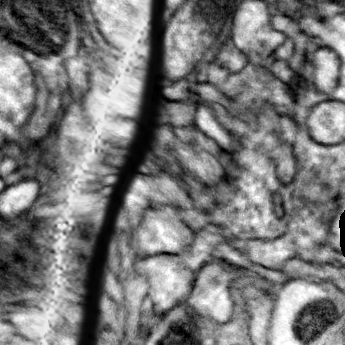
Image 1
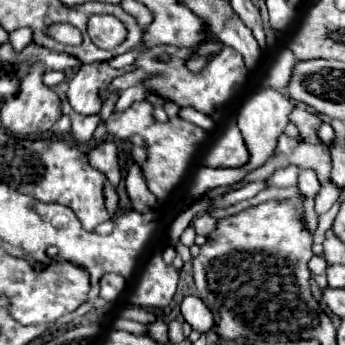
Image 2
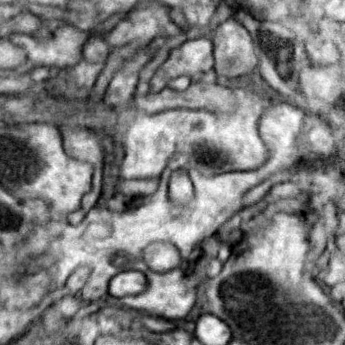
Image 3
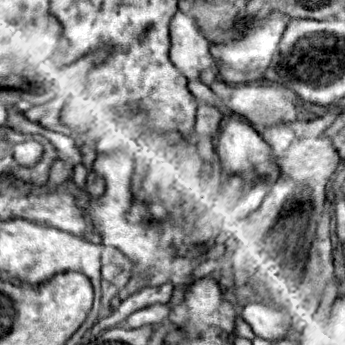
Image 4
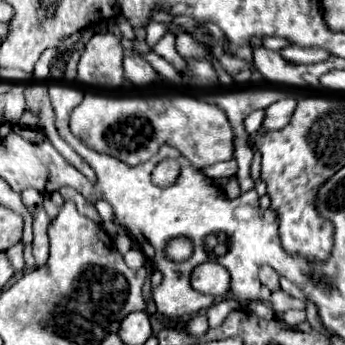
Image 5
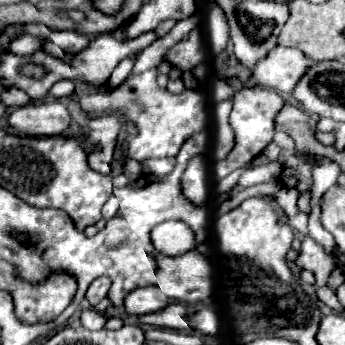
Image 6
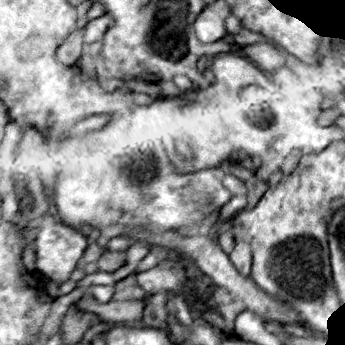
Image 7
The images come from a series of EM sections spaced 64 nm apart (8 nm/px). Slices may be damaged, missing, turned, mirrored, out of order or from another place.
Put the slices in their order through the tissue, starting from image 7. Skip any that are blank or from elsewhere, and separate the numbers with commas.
7, 5, 3, 6, 2, 1, 4

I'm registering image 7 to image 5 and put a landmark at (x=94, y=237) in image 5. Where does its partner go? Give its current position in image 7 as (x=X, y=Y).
(x=136, y=71)

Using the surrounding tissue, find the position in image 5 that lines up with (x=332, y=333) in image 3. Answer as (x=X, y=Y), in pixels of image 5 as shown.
(x=7, y=321)

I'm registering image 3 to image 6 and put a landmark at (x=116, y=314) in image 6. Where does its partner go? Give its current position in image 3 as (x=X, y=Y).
(x=99, y=297)

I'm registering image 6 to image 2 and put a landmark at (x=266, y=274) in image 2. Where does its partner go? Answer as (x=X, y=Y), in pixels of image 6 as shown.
(x=249, y=270)

